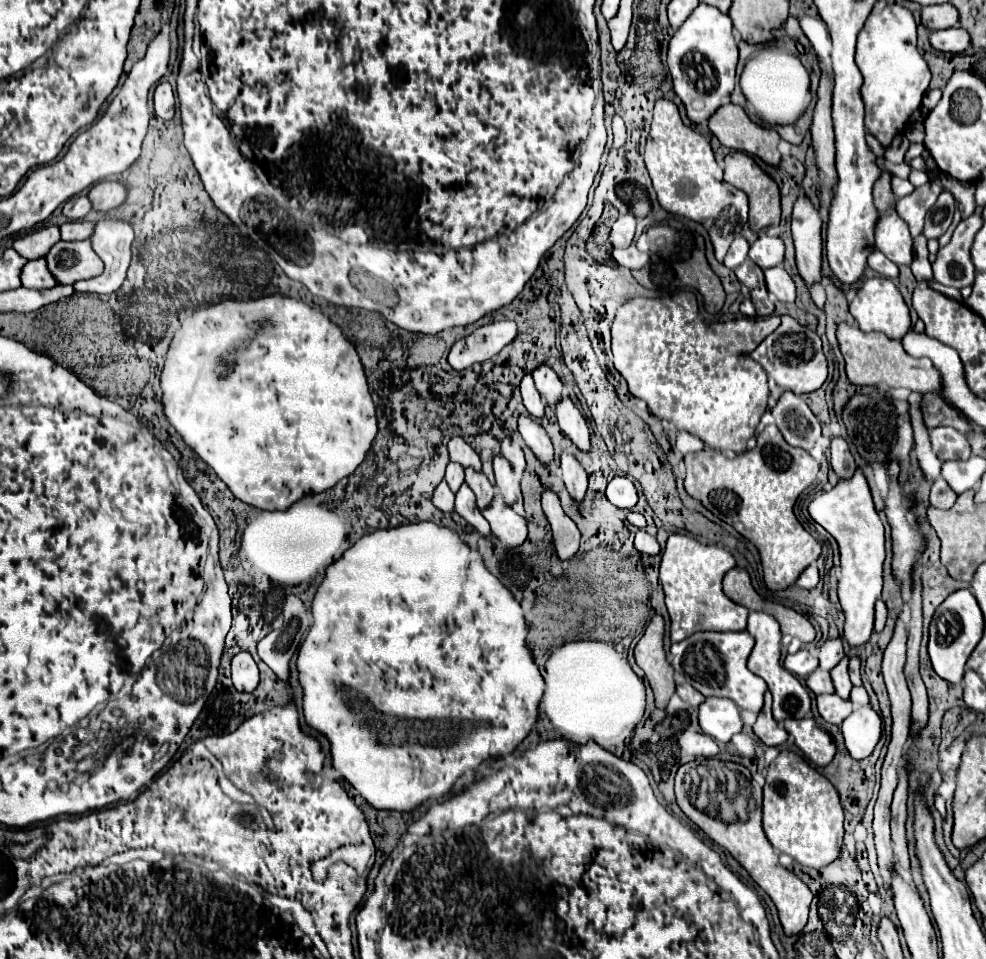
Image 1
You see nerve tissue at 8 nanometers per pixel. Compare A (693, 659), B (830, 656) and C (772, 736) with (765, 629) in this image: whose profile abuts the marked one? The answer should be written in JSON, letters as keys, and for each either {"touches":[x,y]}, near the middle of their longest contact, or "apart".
{"A":{"touches":[749,656]},"B":"apart","C":{"touches":[772,711]}}

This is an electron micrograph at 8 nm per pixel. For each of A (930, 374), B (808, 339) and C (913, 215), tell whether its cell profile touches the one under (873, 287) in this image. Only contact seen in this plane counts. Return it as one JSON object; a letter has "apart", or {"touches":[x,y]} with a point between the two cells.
{"A":{"touches":[876,331]},"B":"apart","C":"apart"}

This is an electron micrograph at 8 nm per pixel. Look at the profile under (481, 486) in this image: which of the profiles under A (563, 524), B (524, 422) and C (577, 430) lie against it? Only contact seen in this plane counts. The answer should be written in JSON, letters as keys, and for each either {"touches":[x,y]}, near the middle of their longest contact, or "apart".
{"A":"apart","B":"apart","C":"apart"}

